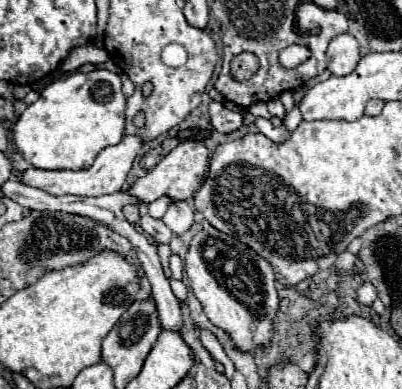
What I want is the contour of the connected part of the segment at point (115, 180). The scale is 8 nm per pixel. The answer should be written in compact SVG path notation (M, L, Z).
M124 136L120 140L120 144L116 146L108 146L104 148L94 164L90 168L84 168L84 170L78 170L78 172L72 172L72 170L38 170L38 168L30 168L26 172L20 174L20 180L28 186L34 186L34 188L40 188L52 196L66 196L66 194L76 194L76 196L102 196L102 194L114 194L114 192L120 192L124 182L126 182L126 176L132 168L132 162L134 158L140 154L140 150L144 148L144 140L140 136Z

